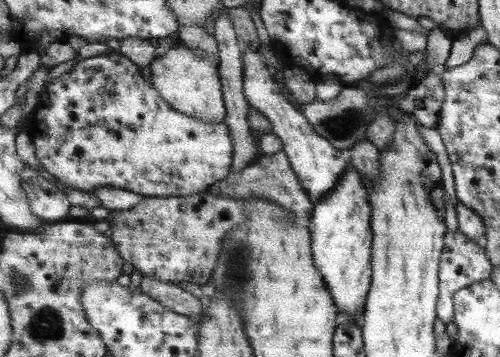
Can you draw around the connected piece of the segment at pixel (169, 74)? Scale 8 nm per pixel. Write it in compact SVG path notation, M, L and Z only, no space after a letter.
M181 43L161 56L157 56L151 64L152 83L160 91L164 100L178 112L186 116L199 118L204 122L222 122L228 116L225 94L218 64L208 63L200 55L194 54L190 48Z

